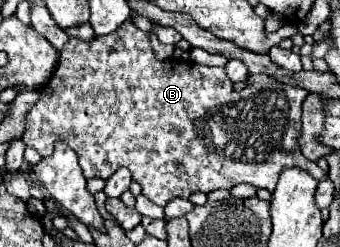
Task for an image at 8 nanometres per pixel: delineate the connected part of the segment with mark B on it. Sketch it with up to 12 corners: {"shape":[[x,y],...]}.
{"shape":[[70,38],[22,142],[144,196],[304,166],[308,90]]}

